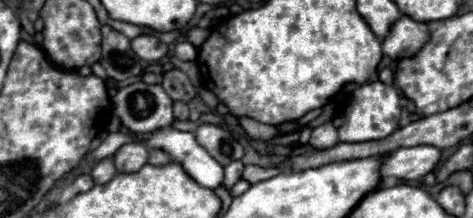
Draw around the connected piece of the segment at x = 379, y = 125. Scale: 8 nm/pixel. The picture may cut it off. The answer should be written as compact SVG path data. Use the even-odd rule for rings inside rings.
M382 81L374 83L364 83L356 87L350 95L350 101L346 103L344 111L332 119L332 123L338 129L340 141L344 143L362 143L362 141L372 141L372 139L384 139L390 133L398 129L400 121L400 97L398 91L392 85L384 85Z

